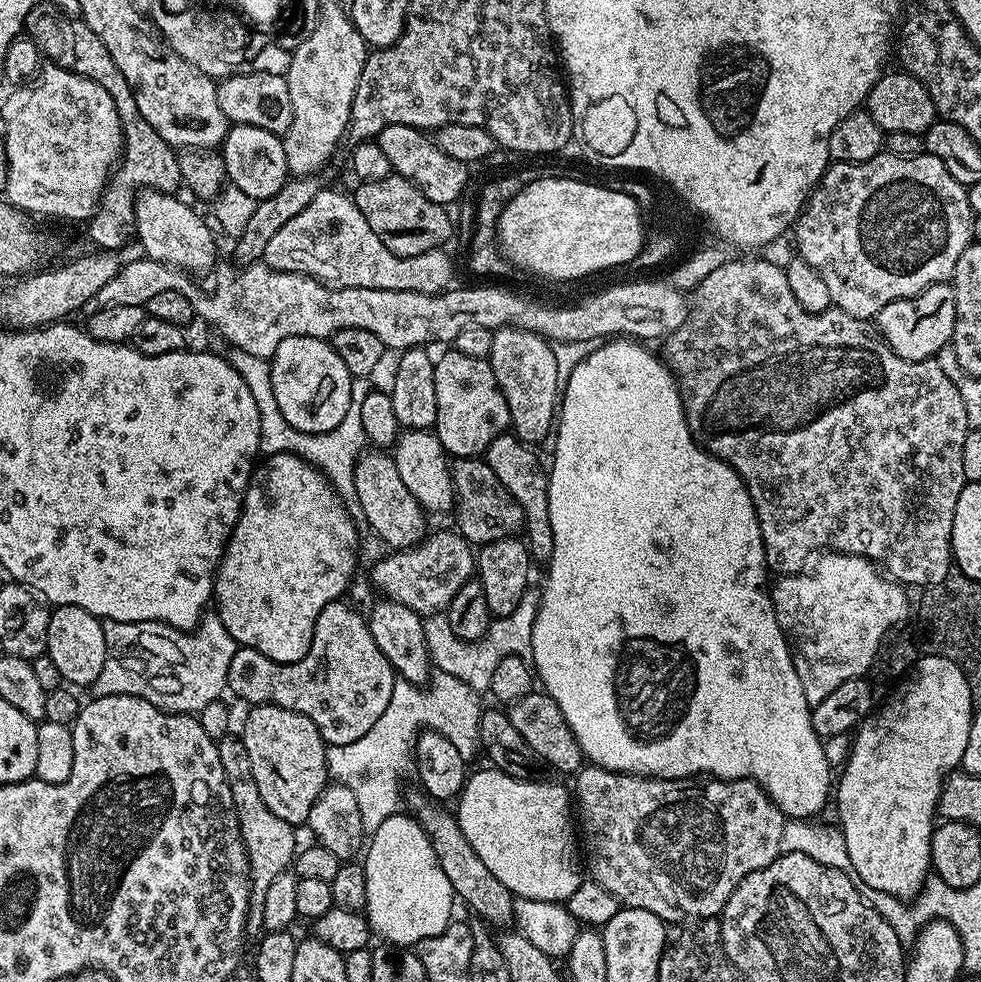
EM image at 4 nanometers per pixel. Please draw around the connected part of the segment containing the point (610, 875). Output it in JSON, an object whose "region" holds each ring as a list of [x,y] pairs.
{"region":[[[589,763],[575,773],[576,792],[574,788],[574,808],[578,813],[578,840],[582,845],[582,860],[586,872],[591,879],[598,882],[614,899],[619,900],[626,908],[641,908],[650,910],[650,914],[658,914],[665,922],[691,922],[719,917],[724,911],[730,894],[754,870],[762,870],[770,866],[777,856],[781,855],[779,842],[786,817],[780,807],[764,793],[763,788],[754,780],[717,780],[715,778],[689,778],[687,780],[658,780],[655,776],[631,776],[628,772],[611,772],[598,765]]]}

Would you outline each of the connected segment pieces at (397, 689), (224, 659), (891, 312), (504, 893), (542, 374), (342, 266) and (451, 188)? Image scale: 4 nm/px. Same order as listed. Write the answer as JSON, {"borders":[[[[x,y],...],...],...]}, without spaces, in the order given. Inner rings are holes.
{"borders":[[[[444,672],[435,673],[424,687],[398,678],[382,718],[378,718],[358,742],[346,742],[346,746],[327,745],[328,775],[358,798],[365,833],[376,832],[386,818],[401,811],[400,779],[413,767],[416,742],[421,732],[442,733],[458,748],[465,764],[479,757],[482,750],[481,714],[484,711],[480,698],[481,695],[468,684]]],[[[205,611],[204,615],[200,617],[199,624],[196,625],[192,631],[181,630],[179,628],[172,628],[168,624],[160,624],[157,620],[150,622],[114,622],[113,620],[103,621],[104,633],[106,634],[106,662],[102,666],[102,674],[98,674],[98,678],[90,686],[90,692],[93,697],[98,696],[113,696],[114,694],[130,694],[142,698],[146,702],[150,702],[154,706],[164,709],[166,712],[183,712],[185,714],[198,714],[210,702],[214,702],[221,695],[220,691],[225,691],[228,682],[228,671],[230,670],[230,662],[234,658],[236,649],[238,647],[236,640],[230,638],[230,634],[226,630],[226,626],[222,626],[219,616],[215,611]]],[[[951,283],[932,284],[917,296],[907,300],[895,300],[874,318],[880,335],[890,345],[892,352],[903,360],[930,360],[949,347],[956,325],[956,289]]],[[[427,803],[414,812],[414,819],[424,827],[426,834],[432,839],[434,854],[438,854],[438,862],[442,866],[442,871],[446,873],[446,878],[450,878],[453,893],[459,899],[461,896],[476,911],[473,913],[485,924],[496,930],[507,929],[513,923],[514,895],[502,882],[498,882],[494,875],[490,874],[489,867],[478,858],[473,846],[470,846],[470,842],[462,834],[455,815],[451,811],[448,813],[444,809],[447,807],[441,806],[439,803]]],[[[497,328],[493,331],[492,337],[494,346],[486,359],[494,370],[494,378],[498,378],[498,386],[506,398],[506,406],[510,406],[511,431],[522,443],[540,446],[547,436],[549,439],[553,431],[554,421],[558,416],[558,397],[562,392],[562,378],[558,374],[556,348],[544,337],[521,328]]],[[[322,190],[302,214],[290,218],[274,238],[270,238],[266,246],[263,263],[269,264],[274,270],[297,272],[303,276],[312,276],[323,284],[331,284],[338,288],[381,288],[382,290],[406,290],[407,292],[443,292],[453,283],[452,260],[447,251],[437,250],[418,254],[417,256],[399,256],[390,251],[370,230],[370,222],[362,218],[362,210],[358,210],[355,199],[351,195],[343,196],[340,192]]],[[[391,124],[380,131],[378,142],[390,161],[393,173],[414,182],[430,202],[452,206],[463,194],[468,184],[469,165],[458,162],[458,158],[450,158],[450,154],[440,149],[431,135],[405,124]]]]}

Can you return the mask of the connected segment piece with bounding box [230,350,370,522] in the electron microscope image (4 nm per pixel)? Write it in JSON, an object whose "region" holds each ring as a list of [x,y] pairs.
{"region":[[[237,350],[231,354],[233,355],[230,356],[232,368],[238,370],[238,374],[246,382],[246,386],[250,386],[250,394],[254,394],[254,402],[258,406],[258,418],[260,419],[261,441],[273,440],[276,446],[279,446],[283,451],[301,456],[303,460],[313,464],[315,468],[319,468],[332,483],[340,499],[344,501],[344,507],[347,508],[352,519],[357,522],[363,521],[364,515],[354,488],[354,470],[356,469],[356,459],[366,448],[364,431],[362,430],[362,402],[370,390],[369,381],[364,378],[353,379],[350,410],[346,410],[346,418],[342,418],[342,422],[338,422],[338,426],[334,426],[334,430],[322,434],[310,434],[302,430],[294,430],[288,425],[286,418],[282,418],[282,410],[278,410],[278,402],[274,402],[269,361],[258,358],[254,354],[246,354]]]}

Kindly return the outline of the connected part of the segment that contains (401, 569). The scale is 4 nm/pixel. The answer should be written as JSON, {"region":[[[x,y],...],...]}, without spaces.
{"region":[[[449,530],[427,535],[412,548],[399,549],[371,565],[372,580],[387,599],[405,605],[421,616],[434,615],[447,609],[458,592],[475,575],[473,545],[460,533]]]}

